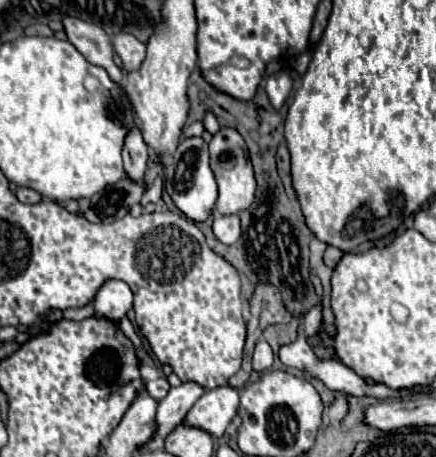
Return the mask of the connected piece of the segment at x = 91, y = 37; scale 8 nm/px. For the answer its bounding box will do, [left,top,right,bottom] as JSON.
[62,18,124,84]

